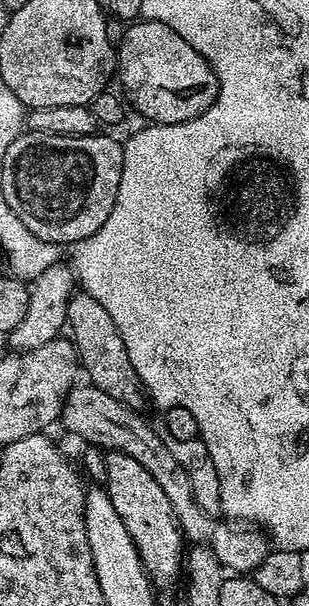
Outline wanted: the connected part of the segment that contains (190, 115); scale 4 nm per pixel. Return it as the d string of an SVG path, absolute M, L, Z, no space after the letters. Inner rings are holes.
M142 19L129 24L130 27L122 35L122 40L116 43L116 79L122 82L121 94L125 102L135 107L146 119L151 119L151 124L183 123L200 117L214 104L218 96L218 78L208 65L208 61L180 33L172 33L168 25L160 25L151 19Z

